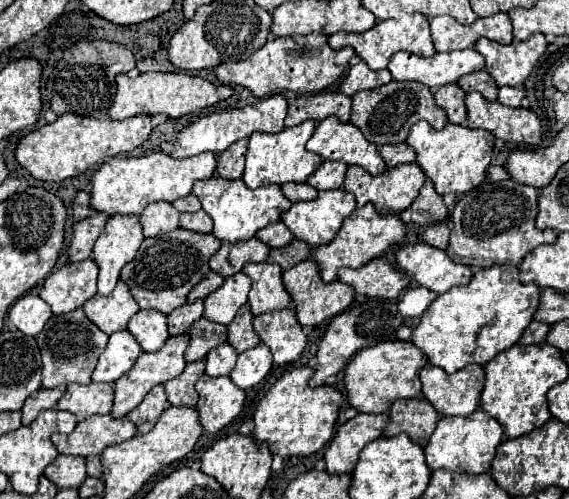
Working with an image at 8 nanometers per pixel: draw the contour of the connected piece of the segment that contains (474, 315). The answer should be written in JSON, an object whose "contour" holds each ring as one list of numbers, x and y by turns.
{"contour":[[491,266,485,270,479,270,473,280,467,286,457,286,441,296,435,298,435,302,427,308,427,312,421,316,419,326,413,332,411,342,421,348,421,352,429,358,433,366,441,366,445,372,453,374,467,364,487,364,491,358,495,358,505,348,519,342,525,328,531,324,541,300,541,288,537,284,523,284,519,280,519,268,517,266]]}

